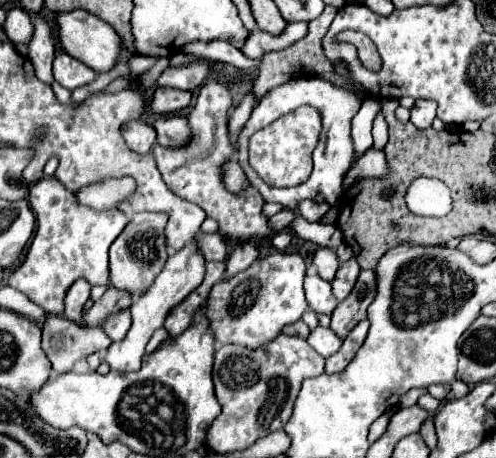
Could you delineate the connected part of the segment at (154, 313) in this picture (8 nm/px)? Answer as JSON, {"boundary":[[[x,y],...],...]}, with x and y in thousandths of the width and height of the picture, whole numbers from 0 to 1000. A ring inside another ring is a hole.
{"boundary":[[[383,526],[371,544],[355,548],[355,557],[339,561],[335,570],[335,583],[331,592],[315,605],[310,622],[282,648],[266,662],[262,670],[262,683],[266,683],[266,714],[258,723],[258,731],[238,745],[238,749],[226,749],[222,762],[214,766],[214,779],[210,788],[222,797],[222,810],[242,810],[242,814],[254,814],[254,810],[278,810],[282,806],[282,788],[290,779],[290,758],[298,749],[298,740],[306,736],[306,727],[327,714],[331,697],[335,697],[335,683],[359,666],[379,640],[391,635],[395,622],[407,618],[411,609],[411,587],[415,587],[415,566],[407,561],[403,544],[399,544],[399,531],[395,526]]]}

